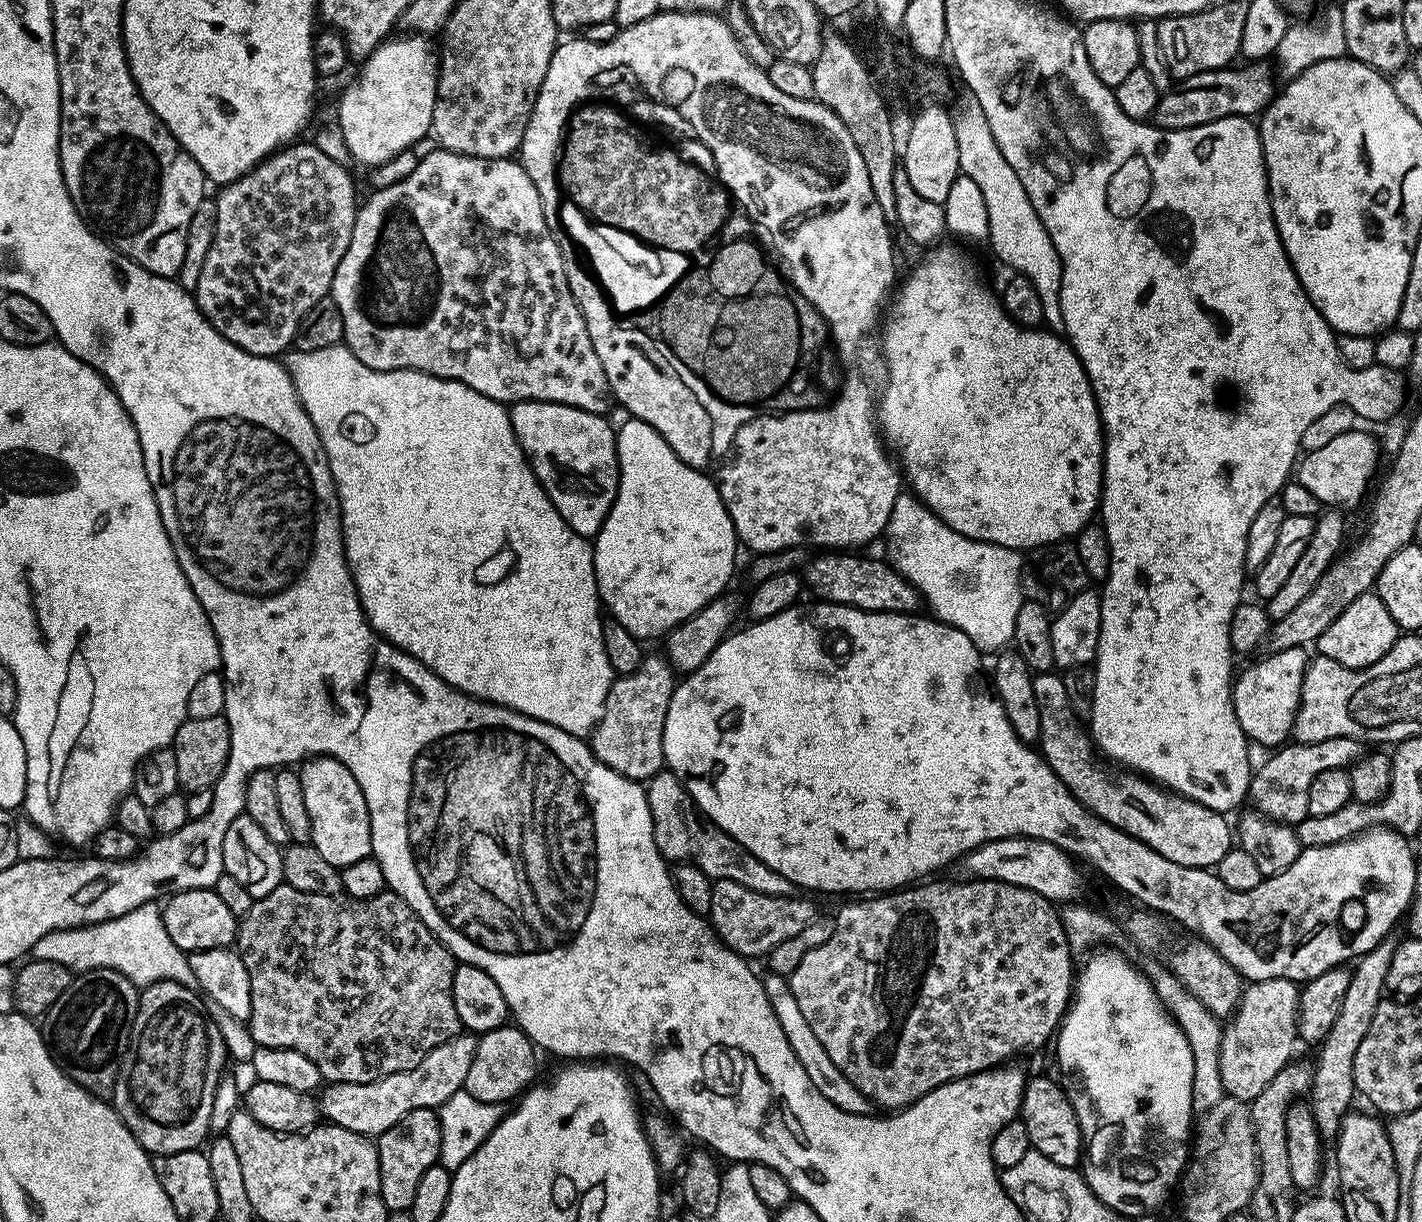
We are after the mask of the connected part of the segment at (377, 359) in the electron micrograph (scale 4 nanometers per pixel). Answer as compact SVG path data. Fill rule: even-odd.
M441 147L435 151L423 153L406 178L392 185L377 187L376 193L365 204L363 201L357 207L350 246L346 246L342 262L338 262L330 293L342 314L345 327L343 343L356 355L358 362L379 372L409 368L443 380L457 380L470 386L470 390L478 390L478 394L486 394L486 398L499 400L505 406L514 405L519 400L542 400L545 404L569 404L587 412L607 413L610 389L606 370L602 370L602 362L598 362L594 342L590 342L590 330L586 330L584 315L570 290L566 266L562 262L562 250L558 250L558 242L554 242L554 234L546 226L546 214L542 214L538 186L534 186L530 174L526 174L519 159L474 158L448 152Z

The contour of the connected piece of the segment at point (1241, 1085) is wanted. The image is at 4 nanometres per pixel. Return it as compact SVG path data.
M1281 976L1273 980L1253 980L1241 991L1240 1005L1220 1033L1218 1070L1222 1070L1222 1086L1227 1095L1251 1102L1290 1063L1294 1056L1292 1051L1298 1045L1296 1015L1299 1005L1297 981L1283 980Z

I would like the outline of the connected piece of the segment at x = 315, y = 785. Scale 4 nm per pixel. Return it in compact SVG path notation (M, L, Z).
M314 756L299 765L302 790L306 801L306 811L310 813L311 844L335 868L350 866L350 862L362 862L362 858L372 856L372 831L370 830L370 810L358 786L358 778L338 758Z

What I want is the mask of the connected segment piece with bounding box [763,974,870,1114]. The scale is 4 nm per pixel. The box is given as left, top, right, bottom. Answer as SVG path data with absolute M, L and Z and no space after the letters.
M768 974L763 977L763 982L766 998L770 998L770 1006L778 1018L778 1026L782 1026L782 1034L786 1034L790 1050L794 1050L794 1058L802 1062L802 1070L806 1070L810 1082L814 1082L818 1094L822 1094L822 1098L827 1098L829 1102L834 1102L838 1110L846 1110L850 1114L867 1113L870 1108L869 1100L856 1089L850 1078L846 1078L846 1074L842 1074L842 1070L838 1070L838 1066L834 1066L834 1062L830 1062L830 1054L826 1054L822 1042L818 1042L818 1037L814 1035L814 1029L806 1023L806 1018L798 1006L798 1001L794 999L787 979Z

